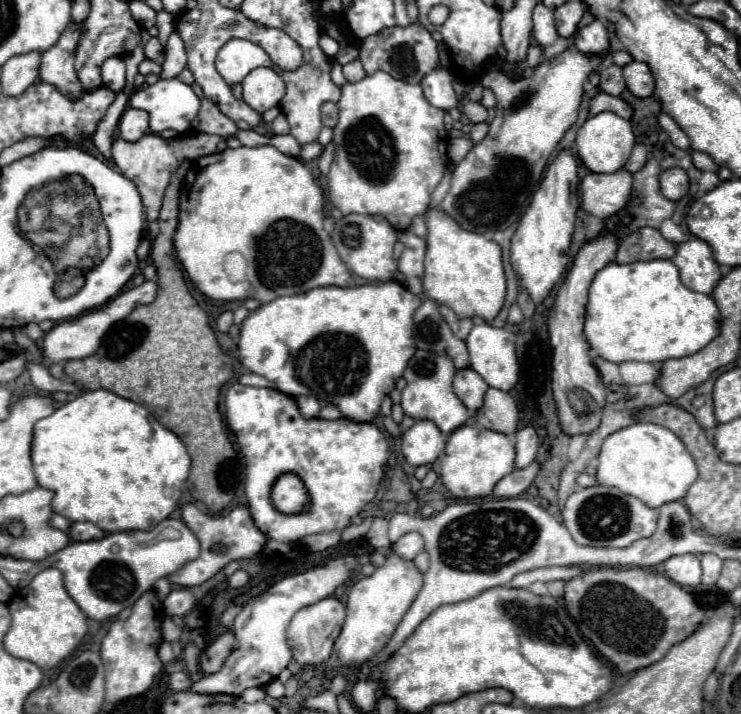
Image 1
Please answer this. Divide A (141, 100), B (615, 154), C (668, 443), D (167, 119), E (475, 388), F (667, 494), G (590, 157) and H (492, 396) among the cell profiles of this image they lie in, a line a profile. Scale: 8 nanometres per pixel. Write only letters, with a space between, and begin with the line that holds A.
A D
B G
C F
E
H

